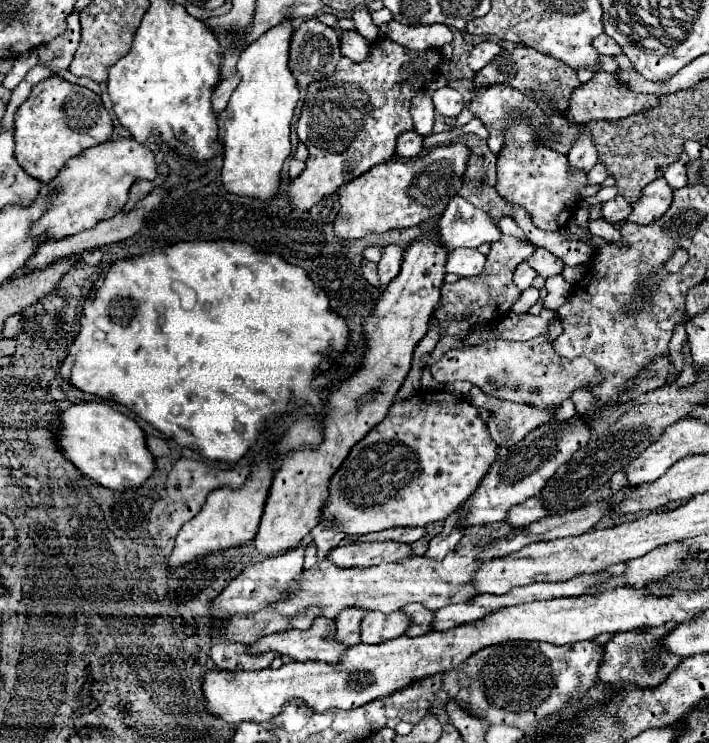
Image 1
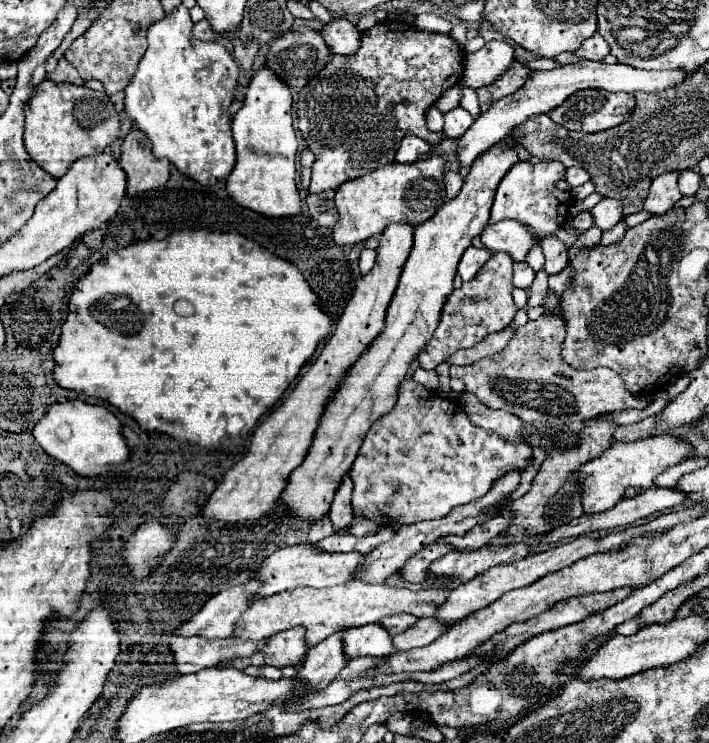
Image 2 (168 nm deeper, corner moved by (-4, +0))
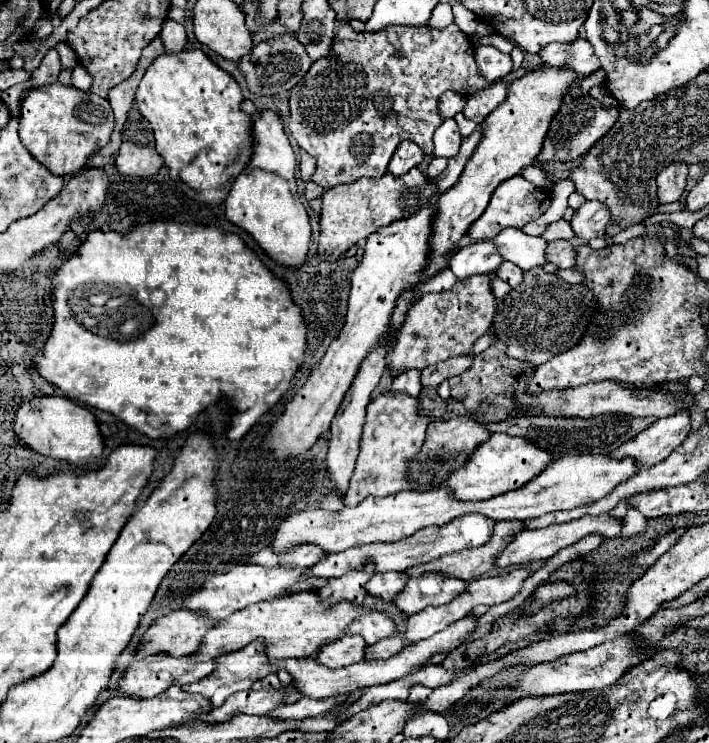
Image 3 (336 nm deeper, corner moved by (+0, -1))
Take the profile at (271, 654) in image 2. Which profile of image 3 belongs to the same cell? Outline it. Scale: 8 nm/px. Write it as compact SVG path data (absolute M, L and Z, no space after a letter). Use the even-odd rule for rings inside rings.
M252 641L244 649L222 655L220 659L216 659L216 669L208 677L204 677L200 683L194 683L194 687L188 687L188 689L194 689L192 693L206 695L206 699L210 701L212 707L220 707L228 695L242 691L242 689L250 689L254 681L264 679L268 673L272 673L272 667L276 667L276 663L272 663L272 659L268 659L264 655L264 645Z

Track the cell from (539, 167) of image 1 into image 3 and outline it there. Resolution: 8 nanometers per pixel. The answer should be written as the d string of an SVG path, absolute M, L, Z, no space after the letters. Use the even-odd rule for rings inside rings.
M520 175L504 181L498 185L498 189L494 191L486 211L470 225L468 229L468 237L474 239L474 241L482 241L482 239L492 239L496 237L502 229L506 227L516 227L516 229L522 229L526 223L538 219L550 205L550 197L544 195L534 195L534 193L540 193L532 183L528 183L526 179L522 179Z

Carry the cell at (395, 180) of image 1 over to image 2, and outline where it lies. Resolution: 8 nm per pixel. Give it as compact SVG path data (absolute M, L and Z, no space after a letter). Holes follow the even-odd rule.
M428 156L412 164L386 164L376 172L344 182L336 190L336 208L340 220L332 230L332 238L338 246L358 244L368 240L370 236L382 234L388 224L400 222L418 226L430 220L436 210L446 202L444 192L444 172L446 172L446 156Z

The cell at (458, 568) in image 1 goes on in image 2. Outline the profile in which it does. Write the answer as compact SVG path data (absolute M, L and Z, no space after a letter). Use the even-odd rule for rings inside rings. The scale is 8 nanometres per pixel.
M438 576L430 586L422 588L418 592L408 590L408 588L388 586L386 582L366 584L356 578L344 586L332 586L332 588L304 586L304 588L296 588L292 592L280 592L280 594L272 594L266 598L258 598L246 610L244 618L240 618L234 636L246 638L246 640L260 640L266 636L274 636L282 630L294 628L298 624L304 624L308 646L316 646L316 642L322 642L324 638L328 638L328 634L332 634L340 628L352 628L352 626L380 622L382 618L392 616L392 614L410 612L418 618L434 616L438 612L438 608L446 602L446 598L452 590L450 586L452 586L450 576Z

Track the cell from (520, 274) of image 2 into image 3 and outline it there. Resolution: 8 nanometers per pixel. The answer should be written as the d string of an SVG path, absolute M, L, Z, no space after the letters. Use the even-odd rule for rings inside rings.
M504 261L496 269L496 277L500 277L502 281L506 281L510 287L518 287L520 285L520 279L522 279L522 271L520 271L520 267L512 265L510 261Z

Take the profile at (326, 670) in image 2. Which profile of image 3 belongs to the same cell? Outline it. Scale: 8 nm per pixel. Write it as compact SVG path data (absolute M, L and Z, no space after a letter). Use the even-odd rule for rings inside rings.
M284 689L280 691L238 691L230 695L222 707L216 707L204 715L200 715L200 721L204 723L224 723L232 719L234 715L246 713L246 715L266 715L268 711L284 705Z

